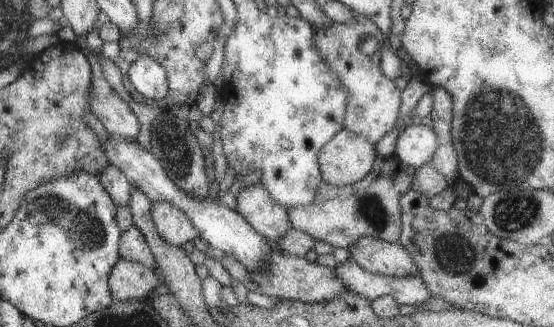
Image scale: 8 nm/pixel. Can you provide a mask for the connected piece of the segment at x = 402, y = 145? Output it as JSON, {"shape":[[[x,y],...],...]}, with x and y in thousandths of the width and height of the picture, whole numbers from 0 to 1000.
{"shape":[[[756,379],[720,394],[709,480],[744,514],[758,514],[776,495],[789,465],[789,410],[782,391]]]}

